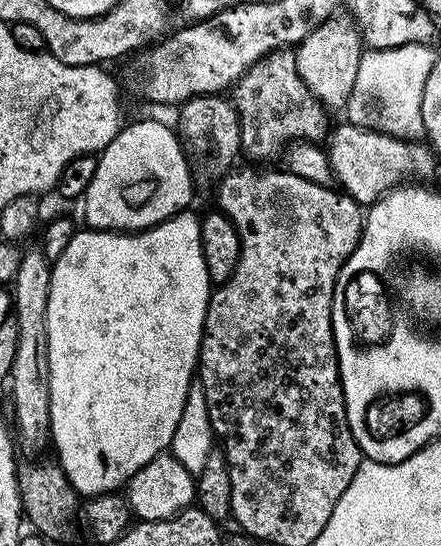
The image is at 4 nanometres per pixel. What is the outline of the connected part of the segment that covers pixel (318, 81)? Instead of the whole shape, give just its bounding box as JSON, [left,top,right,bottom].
[294,16,365,112]

